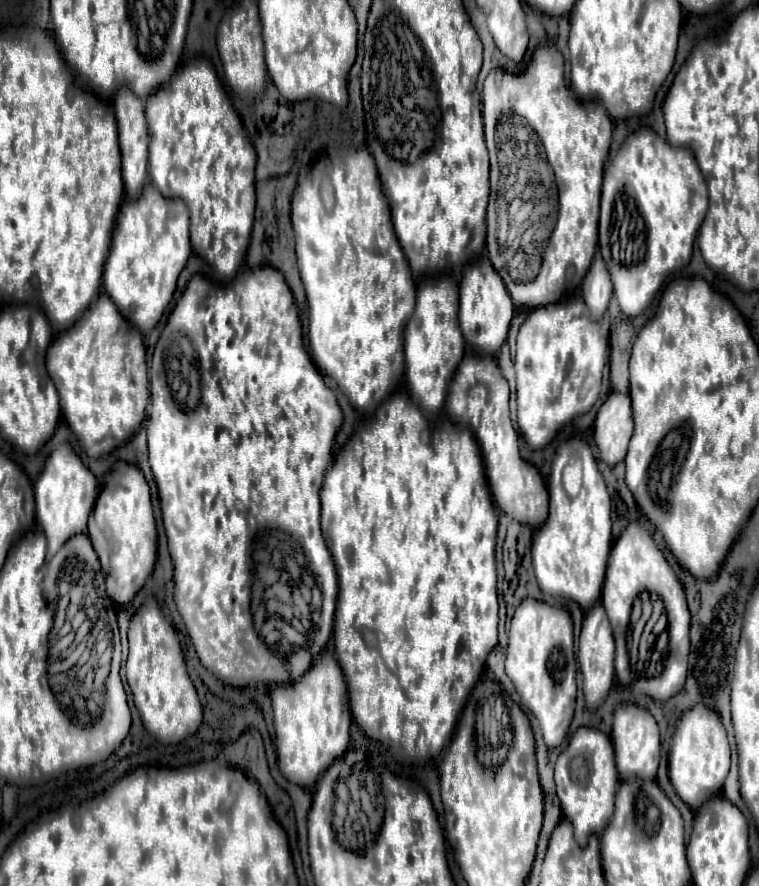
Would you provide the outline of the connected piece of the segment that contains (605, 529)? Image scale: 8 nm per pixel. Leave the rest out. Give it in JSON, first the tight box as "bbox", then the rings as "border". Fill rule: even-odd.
{"bbox":[532,439,612,611],"border":[[[572,439],[558,447],[552,463],[548,491],[550,491],[550,515],[548,521],[540,527],[540,531],[534,533],[532,541],[532,563],[536,579],[542,593],[572,599],[584,611],[588,611],[596,605],[602,591],[606,561],[612,543],[610,533],[612,503],[606,491],[606,483],[598,471],[596,459],[584,441]],[[572,457],[582,459],[582,489],[576,497],[568,497],[562,487],[562,469]]]}

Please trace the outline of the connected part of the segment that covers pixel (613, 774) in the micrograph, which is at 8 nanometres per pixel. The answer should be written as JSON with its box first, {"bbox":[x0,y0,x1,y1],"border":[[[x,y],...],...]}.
{"bbox":[554,727,620,847],"border":[[[580,727],[572,735],[564,753],[558,757],[554,779],[562,813],[572,823],[578,845],[586,847],[590,835],[600,837],[602,829],[606,829],[610,817],[614,815],[614,797],[620,777],[614,765],[614,749],[610,739],[598,729]]]}

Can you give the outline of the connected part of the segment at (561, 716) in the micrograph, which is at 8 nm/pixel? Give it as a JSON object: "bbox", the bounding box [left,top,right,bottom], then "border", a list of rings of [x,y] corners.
{"bbox":[506,599,576,747],"border":[[[534,599],[522,601],[510,625],[506,675],[514,683],[522,705],[538,719],[546,747],[558,747],[570,729],[576,701],[576,659],[570,613],[550,609]]]}

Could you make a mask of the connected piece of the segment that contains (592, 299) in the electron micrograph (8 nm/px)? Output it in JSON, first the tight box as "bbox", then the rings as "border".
{"bbox":[582,251,612,321],"border":[[[600,251],[596,253],[588,275],[584,277],[582,297],[584,297],[584,303],[590,309],[590,315],[594,317],[594,321],[600,321],[602,315],[606,313],[608,301],[612,297],[612,281],[610,281],[606,267],[604,267]]]}

